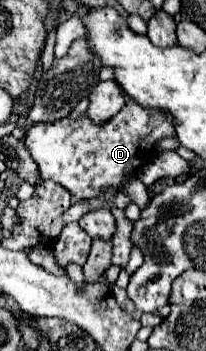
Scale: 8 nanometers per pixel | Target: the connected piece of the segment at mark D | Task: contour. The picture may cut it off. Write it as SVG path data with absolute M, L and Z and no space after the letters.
M127 100L121 112L101 126L95 126L87 116L81 116L75 122L63 118L55 124L33 124L27 130L25 146L39 164L43 180L65 186L71 192L73 202L79 202L97 198L109 188L121 190L125 180L131 180L135 176L133 172L150 160L149 150L167 136L175 136L167 114L141 108L137 102Z

